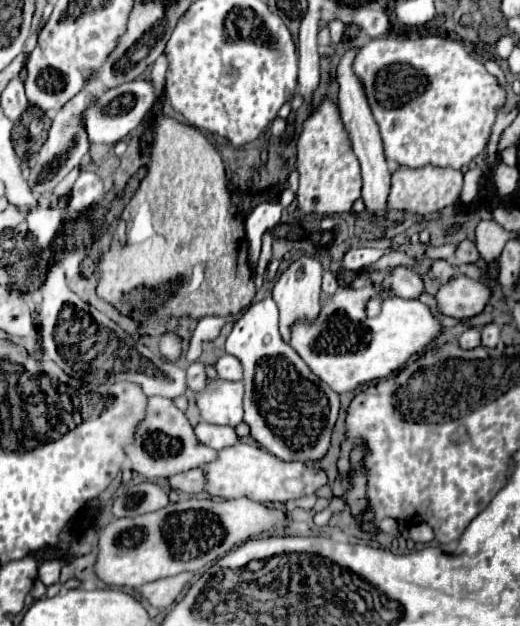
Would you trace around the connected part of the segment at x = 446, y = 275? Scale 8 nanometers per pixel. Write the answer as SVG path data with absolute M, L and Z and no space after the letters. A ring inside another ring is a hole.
M434 261L430 273L434 275L434 279L438 279L440 283L446 283L452 275L454 275L454 267L448 261Z

